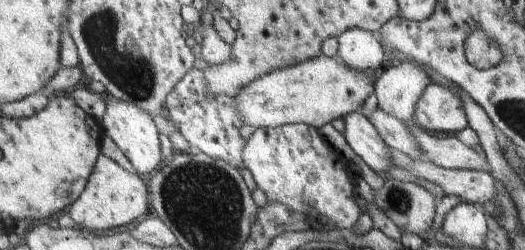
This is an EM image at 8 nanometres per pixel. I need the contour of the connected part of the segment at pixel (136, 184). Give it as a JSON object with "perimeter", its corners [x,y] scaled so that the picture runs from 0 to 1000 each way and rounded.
{"perimeter":[[[192,616],[164,736],[164,760],[130,836],[130,852],[149,908],[170,924],[215,920],[215,912],[230,920],[244,892],[265,884],[288,852],[282,748],[280,712],[244,688],[221,640]]]}

